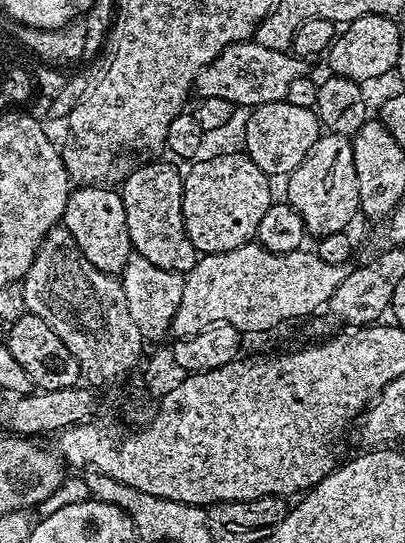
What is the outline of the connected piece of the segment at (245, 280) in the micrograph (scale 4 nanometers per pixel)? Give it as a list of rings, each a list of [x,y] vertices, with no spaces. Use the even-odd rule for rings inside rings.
[[[250,244],[231,248],[231,252],[202,254],[184,275],[183,296],[173,317],[174,339],[190,338],[203,328],[229,322],[242,335],[261,334],[273,330],[280,322],[305,318],[328,303],[329,297],[343,284],[345,266],[319,260],[312,249],[276,254],[267,248]]]

